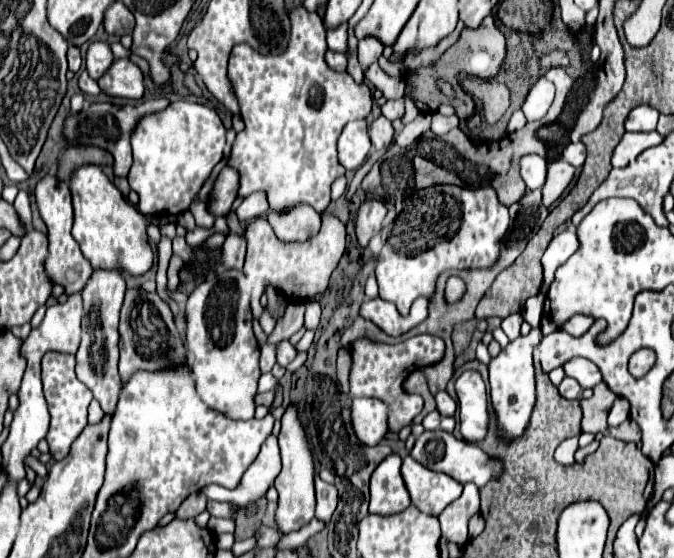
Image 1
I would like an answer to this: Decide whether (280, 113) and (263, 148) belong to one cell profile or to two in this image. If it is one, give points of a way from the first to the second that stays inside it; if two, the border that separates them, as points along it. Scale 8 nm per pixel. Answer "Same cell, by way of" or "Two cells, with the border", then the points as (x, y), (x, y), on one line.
Same cell, by way of (269, 140)

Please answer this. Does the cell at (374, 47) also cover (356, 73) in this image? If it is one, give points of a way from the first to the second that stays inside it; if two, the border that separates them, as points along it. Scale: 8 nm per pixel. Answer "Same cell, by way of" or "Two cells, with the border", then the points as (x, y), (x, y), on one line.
Two cells, with the border (357, 50), (358, 62), (360, 62), (360, 66), (362, 66), (362, 72), (364, 73)

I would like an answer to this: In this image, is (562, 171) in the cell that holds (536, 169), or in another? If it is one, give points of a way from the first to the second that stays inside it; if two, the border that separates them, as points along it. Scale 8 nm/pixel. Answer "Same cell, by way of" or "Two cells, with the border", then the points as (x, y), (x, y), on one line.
Two cells, with the border (541, 189), (543, 188), (543, 185), (546, 183), (549, 160)

